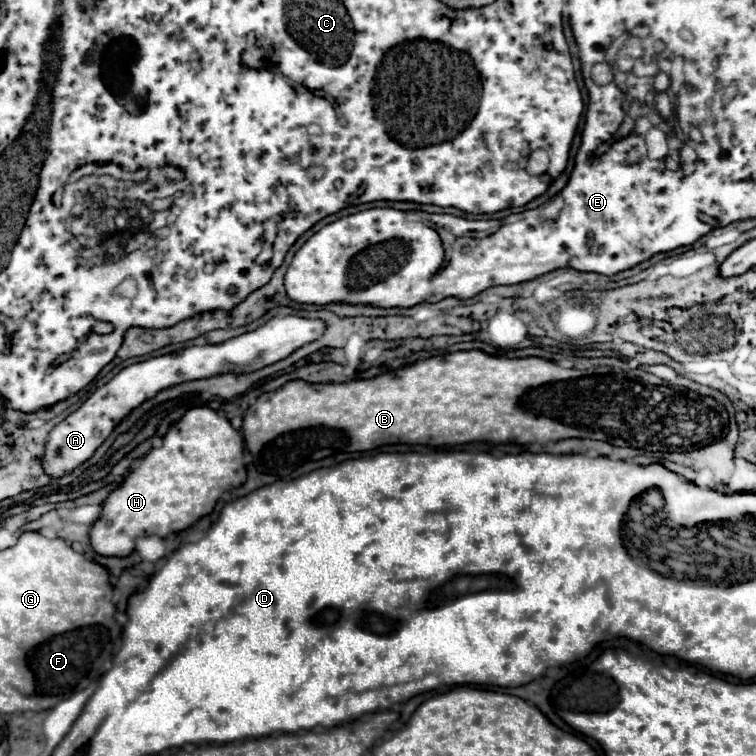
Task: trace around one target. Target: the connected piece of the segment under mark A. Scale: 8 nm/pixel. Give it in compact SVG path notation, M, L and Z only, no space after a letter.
M276 316L258 330L246 332L224 344L190 346L176 354L156 356L122 368L108 384L98 388L76 412L72 412L50 432L44 448L44 458L40 462L44 474L50 478L62 478L70 474L74 468L78 468L82 462L90 460L94 452L102 446L102 442L114 432L114 428L132 414L132 410L136 410L142 402L154 398L164 388L172 388L188 380L220 376L228 372L244 372L244 374L256 372L264 366L270 366L290 356L294 350L302 348L304 344L320 338L324 328L326 326L322 320L308 320L300 316Z

